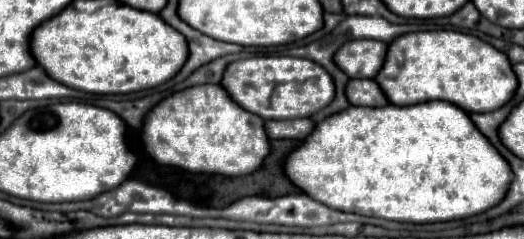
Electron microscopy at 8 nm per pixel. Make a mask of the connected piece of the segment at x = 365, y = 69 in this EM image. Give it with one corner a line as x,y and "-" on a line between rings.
351,40
335,54
335,64
350,78
375,78
385,62
387,44
379,40

